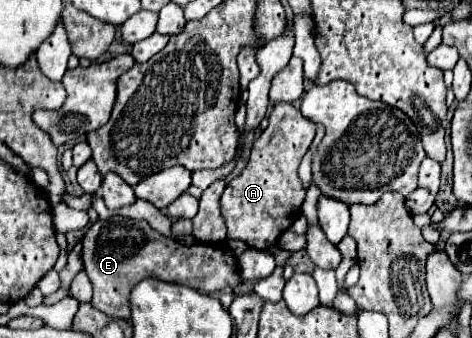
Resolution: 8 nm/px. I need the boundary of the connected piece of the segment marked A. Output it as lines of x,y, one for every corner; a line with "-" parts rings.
275,104
273,106
273,112
269,116
269,126
255,140
251,158
249,158
245,170
229,182
229,186
225,188
225,192
221,196
221,212
227,220
227,230
229,230
227,238
243,240
253,248
265,250
265,248
273,246
287,228
291,228
291,224
301,214
301,204
305,198
305,190
299,182
297,168
299,168
305,152
309,150
313,138
315,138
315,124
309,122
307,118
303,118
301,112
293,104

